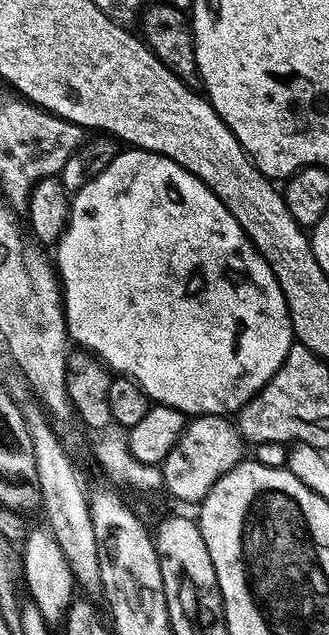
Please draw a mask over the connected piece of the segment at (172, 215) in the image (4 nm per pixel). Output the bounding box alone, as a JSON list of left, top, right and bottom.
[53,147,293,418]

